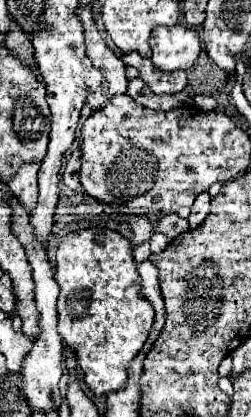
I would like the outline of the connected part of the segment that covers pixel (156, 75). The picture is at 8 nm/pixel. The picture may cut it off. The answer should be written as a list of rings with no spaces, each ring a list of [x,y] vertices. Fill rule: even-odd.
[[[126,53],[122,57],[122,61],[126,65],[136,67],[140,71],[142,81],[146,81],[148,87],[156,95],[174,95],[186,87],[186,73],[184,71],[162,71],[150,59],[140,57],[138,53]]]

